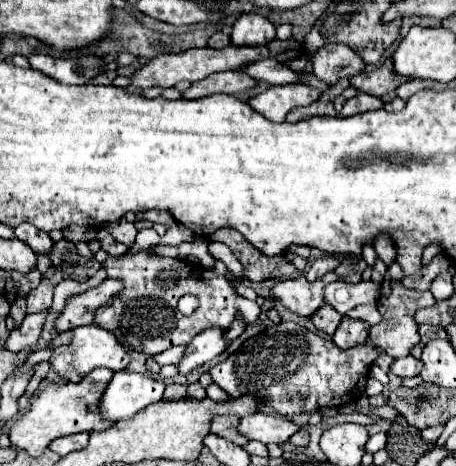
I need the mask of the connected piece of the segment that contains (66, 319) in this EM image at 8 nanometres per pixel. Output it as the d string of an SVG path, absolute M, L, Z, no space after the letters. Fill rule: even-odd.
M104 279L98 287L88 289L84 293L78 293L66 301L66 307L54 321L54 327L58 333L80 327L80 325L90 325L94 323L94 311L104 305L112 295L120 291L120 281L114 279Z

